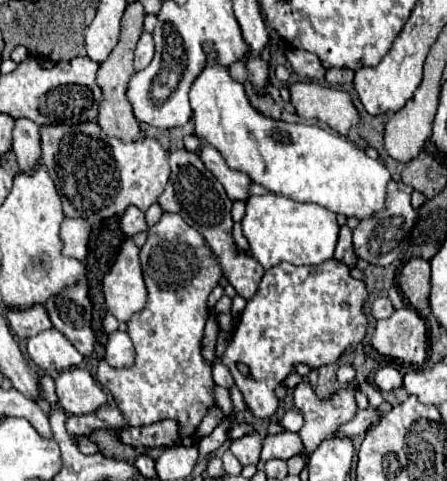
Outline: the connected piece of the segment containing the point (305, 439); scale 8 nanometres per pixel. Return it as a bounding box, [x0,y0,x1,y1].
[294,381,358,453]

